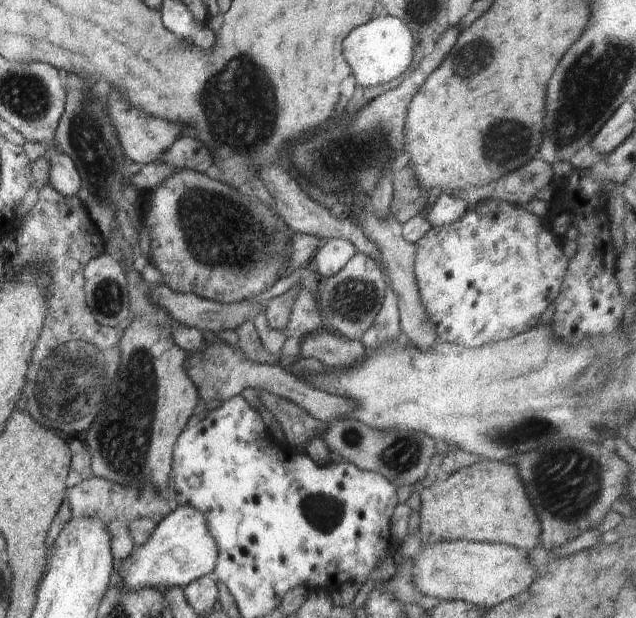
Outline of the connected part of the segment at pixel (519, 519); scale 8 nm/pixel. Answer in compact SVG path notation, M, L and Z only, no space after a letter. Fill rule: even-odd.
M480 461L473 467L462 468L449 477L441 477L431 487L420 492L421 521L420 536L422 545L443 541L469 540L495 541L509 543L525 552L536 549L540 535L540 525L535 519L529 499L523 491L515 465L497 463L497 461ZM477 527L487 527L485 539L479 539Z

